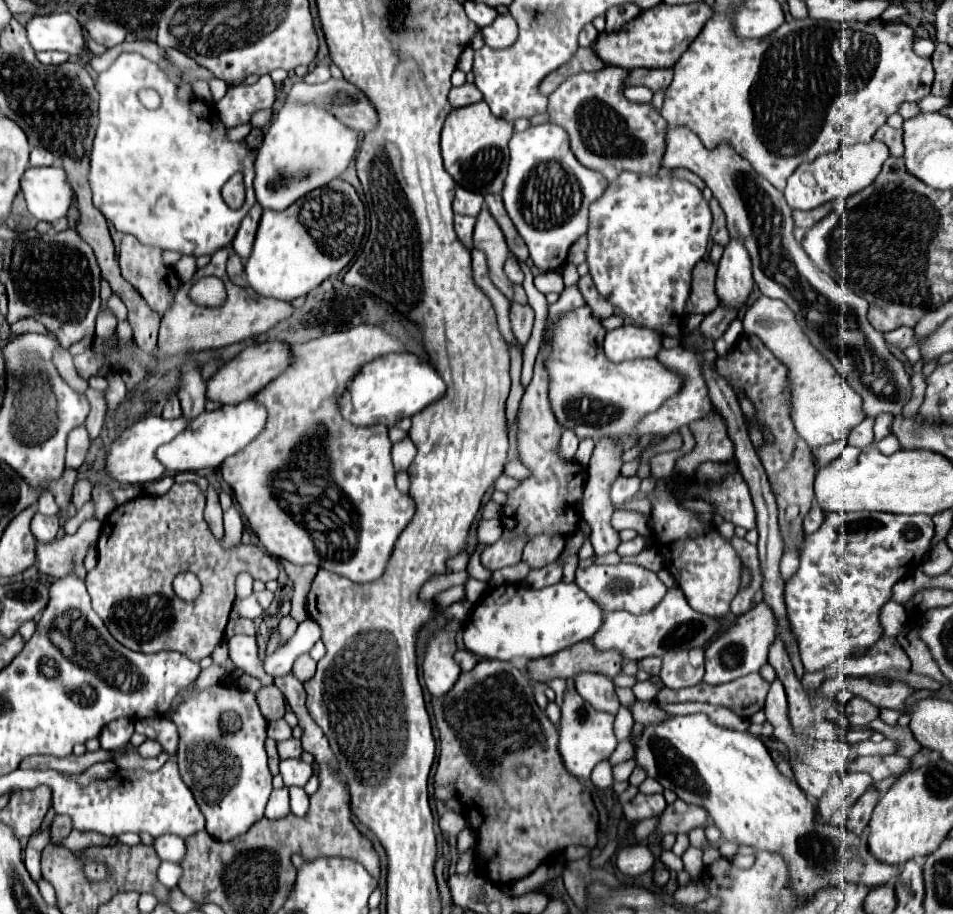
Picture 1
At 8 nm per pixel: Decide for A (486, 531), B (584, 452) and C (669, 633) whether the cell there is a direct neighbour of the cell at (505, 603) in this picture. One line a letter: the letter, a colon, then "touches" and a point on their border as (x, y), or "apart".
A: apart
B: apart
C: touches (598, 627)

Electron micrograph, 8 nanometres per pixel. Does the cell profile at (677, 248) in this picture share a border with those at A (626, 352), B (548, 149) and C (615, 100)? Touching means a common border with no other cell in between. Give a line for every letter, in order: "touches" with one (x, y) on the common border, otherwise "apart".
A: touches (648, 328)
B: touches (589, 208)
C: touches (633, 172)

